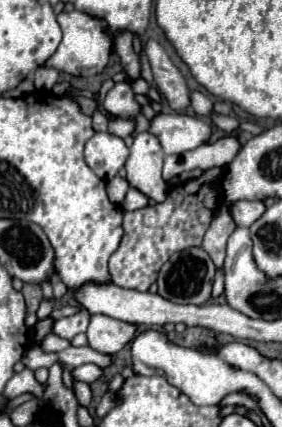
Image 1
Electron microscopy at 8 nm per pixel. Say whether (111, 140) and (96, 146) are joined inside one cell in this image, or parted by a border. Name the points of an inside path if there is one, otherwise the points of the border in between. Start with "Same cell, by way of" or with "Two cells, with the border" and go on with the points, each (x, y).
Same cell, by way of (103, 143)

